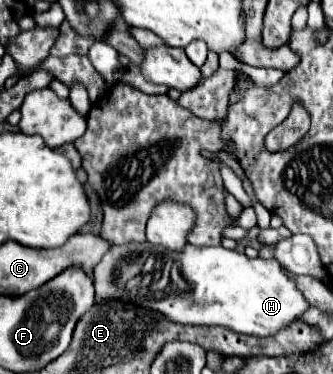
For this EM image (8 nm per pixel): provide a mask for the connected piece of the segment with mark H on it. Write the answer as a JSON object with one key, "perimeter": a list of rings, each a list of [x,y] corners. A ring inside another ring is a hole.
{"perimeter":[[[187,245],[179,263],[181,263],[179,269],[183,273],[183,279],[187,281],[187,291],[171,293],[173,297],[161,297],[159,301],[147,301],[147,307],[153,307],[155,311],[163,313],[171,321],[191,323],[191,325],[223,325],[237,333],[269,337],[279,329],[285,329],[287,325],[297,321],[309,307],[297,283],[287,275],[285,267],[275,259],[261,259],[261,257],[249,259],[245,253],[237,253],[235,249],[225,249],[221,245],[203,247],[203,249]]]}

